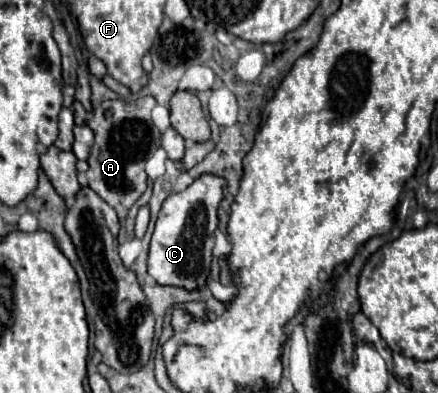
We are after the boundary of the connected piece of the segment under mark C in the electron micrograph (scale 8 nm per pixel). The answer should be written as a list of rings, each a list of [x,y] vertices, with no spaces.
[[[203,173],[185,191],[173,193],[165,199],[149,247],[149,275],[157,283],[185,289],[195,289],[205,283],[211,265],[215,229],[219,225],[217,209],[225,197],[225,185],[227,181],[223,177]]]

